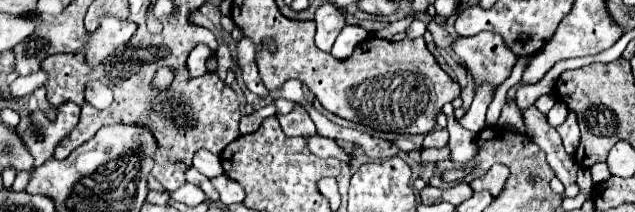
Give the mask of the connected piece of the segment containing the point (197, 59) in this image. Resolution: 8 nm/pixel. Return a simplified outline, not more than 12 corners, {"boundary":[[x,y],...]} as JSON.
{"boundary":[[196,46],[186,60],[190,76],[206,74],[208,46]]}

